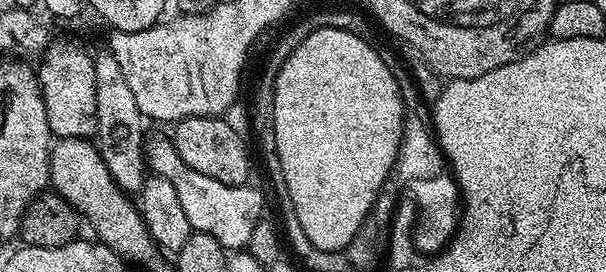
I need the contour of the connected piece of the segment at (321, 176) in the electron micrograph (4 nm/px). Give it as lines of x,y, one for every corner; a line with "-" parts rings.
320,27
318,31
313,31
303,41
303,45
299,45
299,49
295,49
291,53
291,57
287,57
287,61
283,65
283,69
279,69
279,77
275,81
275,101
273,102
273,128
275,129
275,149
279,153
279,165
281,166
281,172
283,173
283,181
287,181
287,193
289,194
289,200
291,205
295,205
295,217
299,217
299,225
303,225
303,233
307,233
307,241
311,241
311,245
315,245
319,249
324,251
341,251
344,249
355,236
357,231
363,225
363,221
368,217
369,210
372,209
374,201
377,199
377,195
382,191
384,183
389,178
389,174
393,171
393,167
396,164
397,154
400,151
400,143
402,135
405,131
405,117
406,110
404,102
401,99
399,85
396,84
395,77
391,73
391,69
388,67
386,60
383,58
382,52
377,52
367,40
364,39
364,34
356,31
348,31
343,28
331,28

